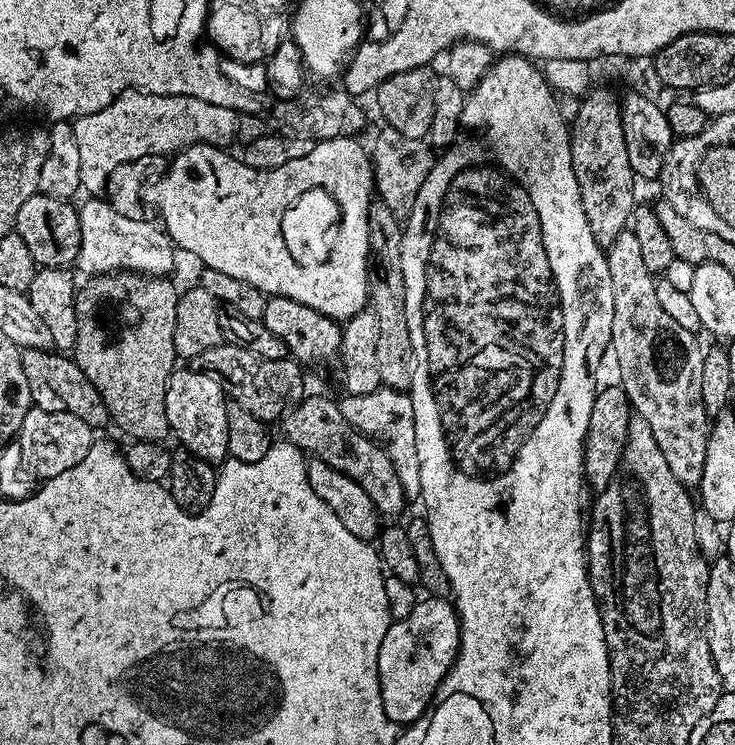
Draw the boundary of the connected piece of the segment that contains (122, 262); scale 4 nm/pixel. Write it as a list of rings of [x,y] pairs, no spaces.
[[[88,198],[83,205],[79,205],[80,225],[82,226],[82,242],[78,250],[78,258],[75,267],[81,268],[85,273],[85,277],[101,276],[107,272],[138,272],[146,276],[162,276],[167,277],[168,271],[176,264],[176,255],[178,249],[173,244],[167,232],[163,227],[154,225],[148,221],[148,218],[135,220],[126,214],[118,214],[118,210],[114,210],[111,202],[104,198]]]

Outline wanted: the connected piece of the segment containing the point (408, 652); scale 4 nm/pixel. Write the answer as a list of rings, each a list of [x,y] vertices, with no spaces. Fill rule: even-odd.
[[[448,598],[417,599],[406,618],[392,620],[378,650],[380,693],[386,718],[397,726],[413,724],[436,700],[444,675],[460,653],[460,618]]]

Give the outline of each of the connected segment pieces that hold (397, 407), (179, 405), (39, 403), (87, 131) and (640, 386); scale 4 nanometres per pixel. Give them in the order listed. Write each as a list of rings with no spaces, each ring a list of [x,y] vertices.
[[[381,386],[370,394],[345,395],[343,399],[339,401],[339,406],[342,418],[346,418],[349,429],[361,432],[363,436],[371,436],[381,448],[384,448],[390,463],[394,465],[394,471],[398,473],[398,479],[402,481],[402,490],[409,498],[419,497],[422,490],[422,462],[418,462],[418,438],[414,434],[414,406],[411,395]]]
[[[192,366],[184,367],[172,373],[170,382],[166,386],[168,427],[174,436],[184,443],[181,444],[183,451],[192,452],[198,458],[209,462],[223,461],[228,456],[226,410],[229,401],[224,395],[222,386],[213,376]]]
[[[25,348],[20,357],[22,370],[26,373],[26,382],[30,382],[30,394],[35,407],[51,412],[74,414],[74,418],[82,418],[82,422],[86,422],[93,430],[100,430],[104,423],[109,423],[108,407],[106,402],[102,402],[102,394],[98,394],[94,382],[90,382],[90,378],[82,374],[71,355],[59,350]]]
[[[139,90],[124,92],[110,106],[94,114],[75,117],[72,129],[74,138],[78,138],[78,155],[82,161],[80,187],[88,194],[103,193],[118,166],[143,156],[167,153],[167,148],[175,149],[185,142],[215,141],[216,131],[224,132],[230,142],[235,141],[237,119],[234,109],[214,106],[199,98],[159,96]]]
[[[630,230],[614,240],[606,255],[610,282],[614,286],[610,352],[616,355],[616,368],[620,371],[618,383],[626,390],[635,415],[646,418],[670,470],[686,478],[689,485],[699,485],[702,466],[706,466],[710,431],[710,417],[702,402],[705,349],[696,341],[697,333],[678,326],[678,322],[662,310],[656,293],[657,277],[646,270],[638,238],[634,238]]]

